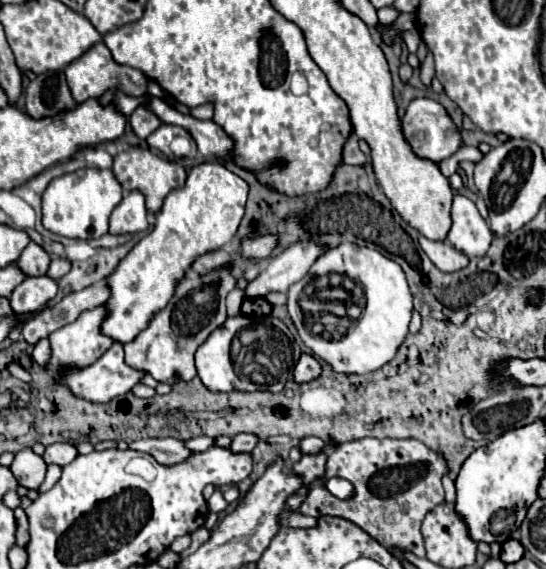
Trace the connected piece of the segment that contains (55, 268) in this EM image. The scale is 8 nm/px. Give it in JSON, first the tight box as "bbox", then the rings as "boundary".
{"bbox":[48,258,72,280],"boundary":[[[54,258],[52,264],[50,264],[50,270],[48,270],[48,276],[54,278],[54,280],[60,280],[64,274],[68,274],[72,268],[72,264],[66,260],[66,258]]]}

